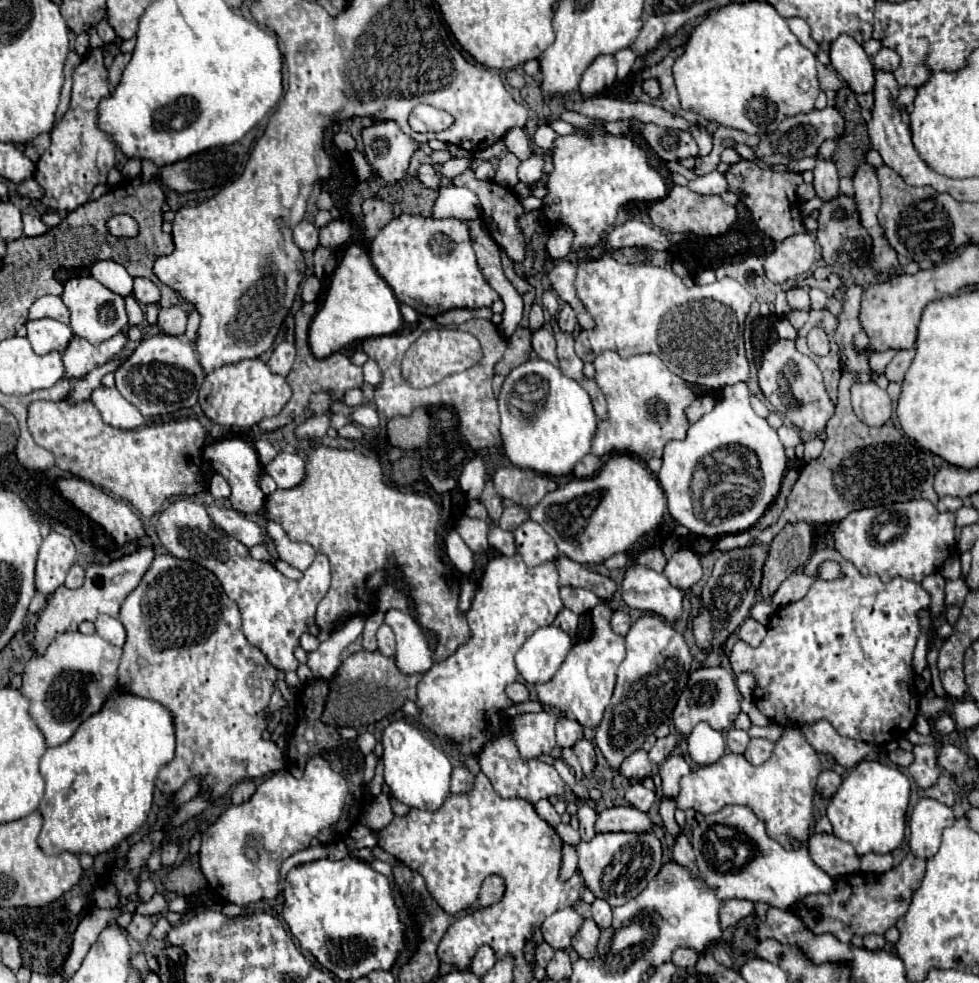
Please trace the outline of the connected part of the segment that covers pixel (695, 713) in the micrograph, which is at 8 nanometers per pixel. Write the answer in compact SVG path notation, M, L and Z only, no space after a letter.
M722 666L698 668L690 672L688 684L682 690L682 696L678 698L678 704L672 712L672 724L682 736L690 736L698 722L708 722L714 730L728 730L740 714L740 700L742 696L728 670L724 670Z

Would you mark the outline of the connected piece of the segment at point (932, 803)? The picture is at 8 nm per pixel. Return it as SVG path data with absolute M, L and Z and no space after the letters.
M920 798L910 816L910 852L928 860L938 852L942 830L956 822L952 808L932 798Z

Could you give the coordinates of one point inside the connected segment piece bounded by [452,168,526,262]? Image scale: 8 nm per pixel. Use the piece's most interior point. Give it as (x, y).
(500, 208)

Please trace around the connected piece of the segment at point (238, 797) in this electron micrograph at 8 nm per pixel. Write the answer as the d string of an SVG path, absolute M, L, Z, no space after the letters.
M244 780L244 782L236 784L236 788L232 790L232 804L242 804L242 802L250 800L254 790L256 790L256 784L252 780Z

